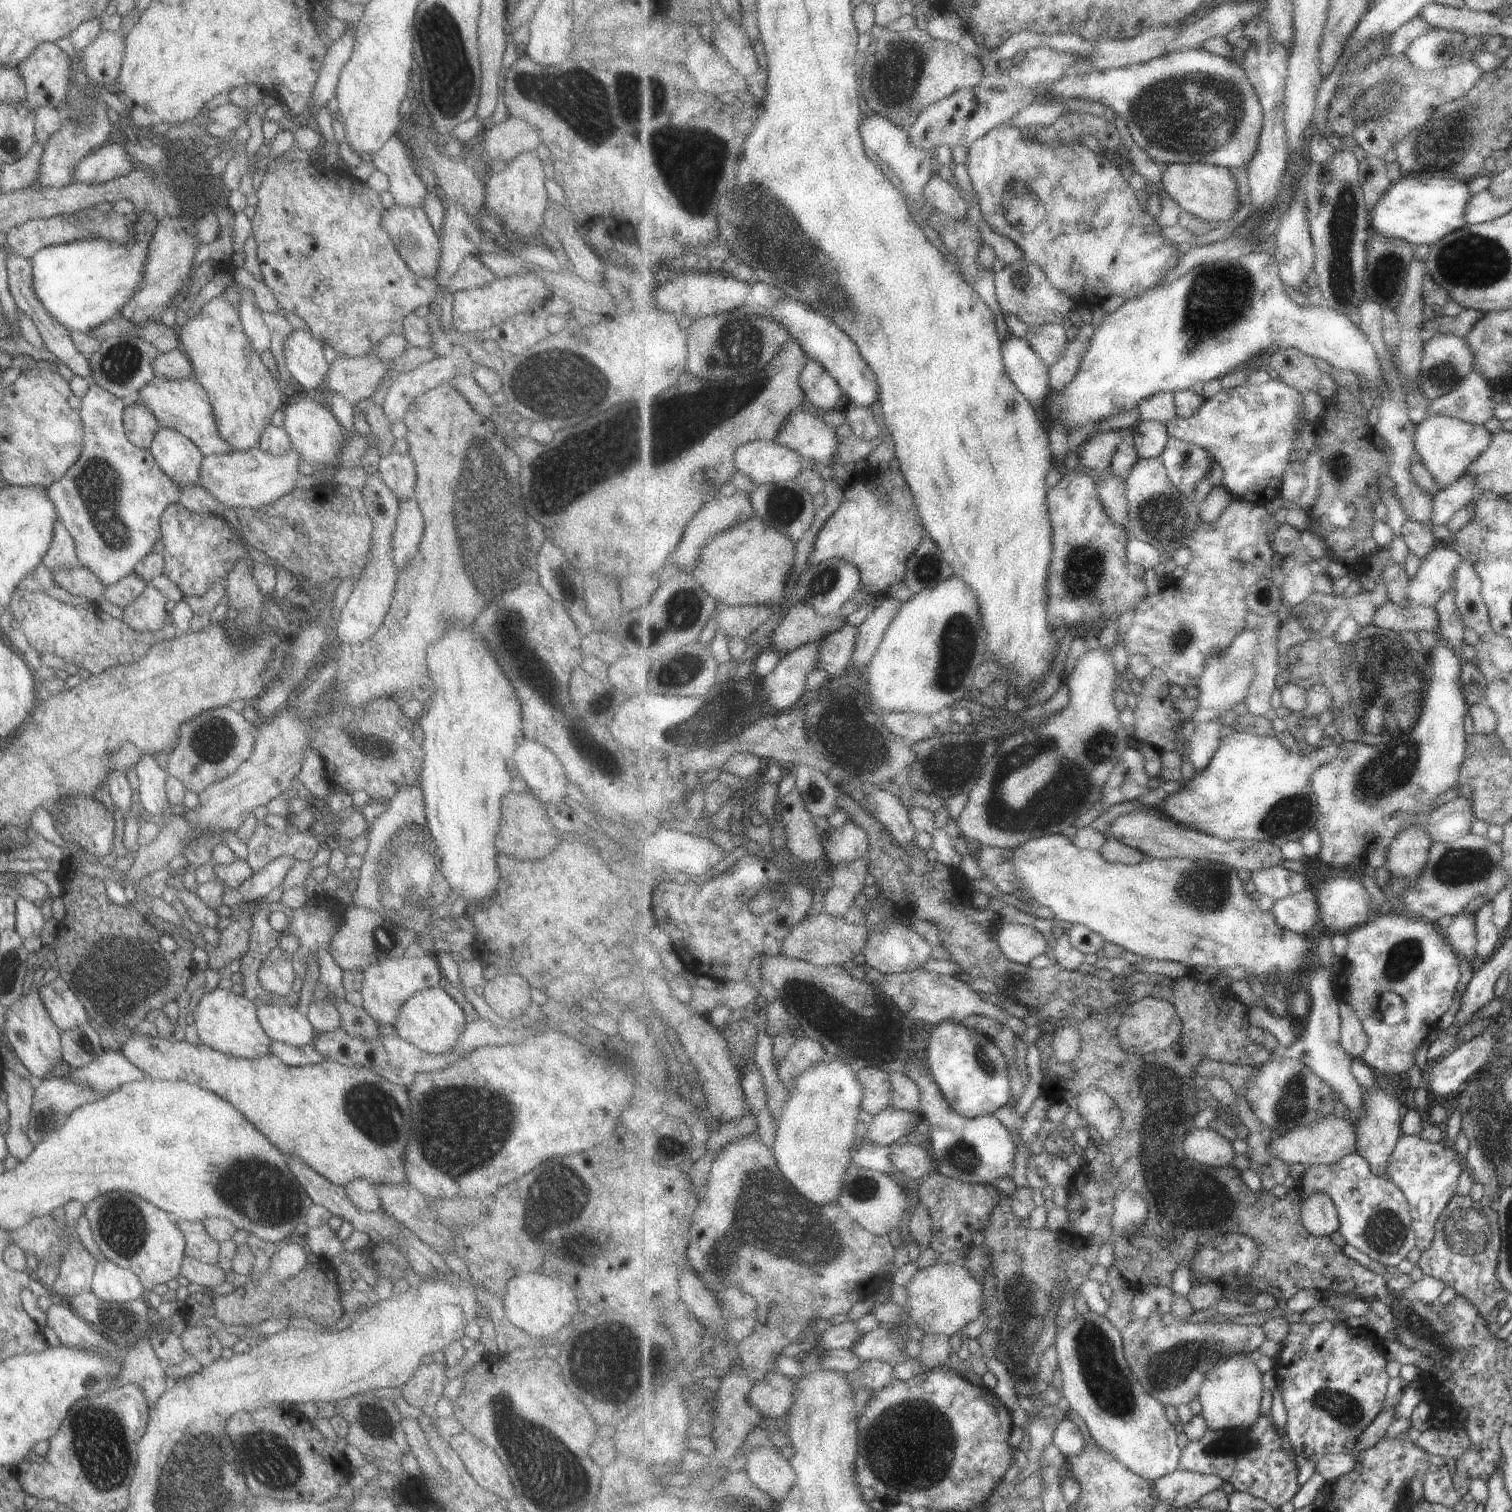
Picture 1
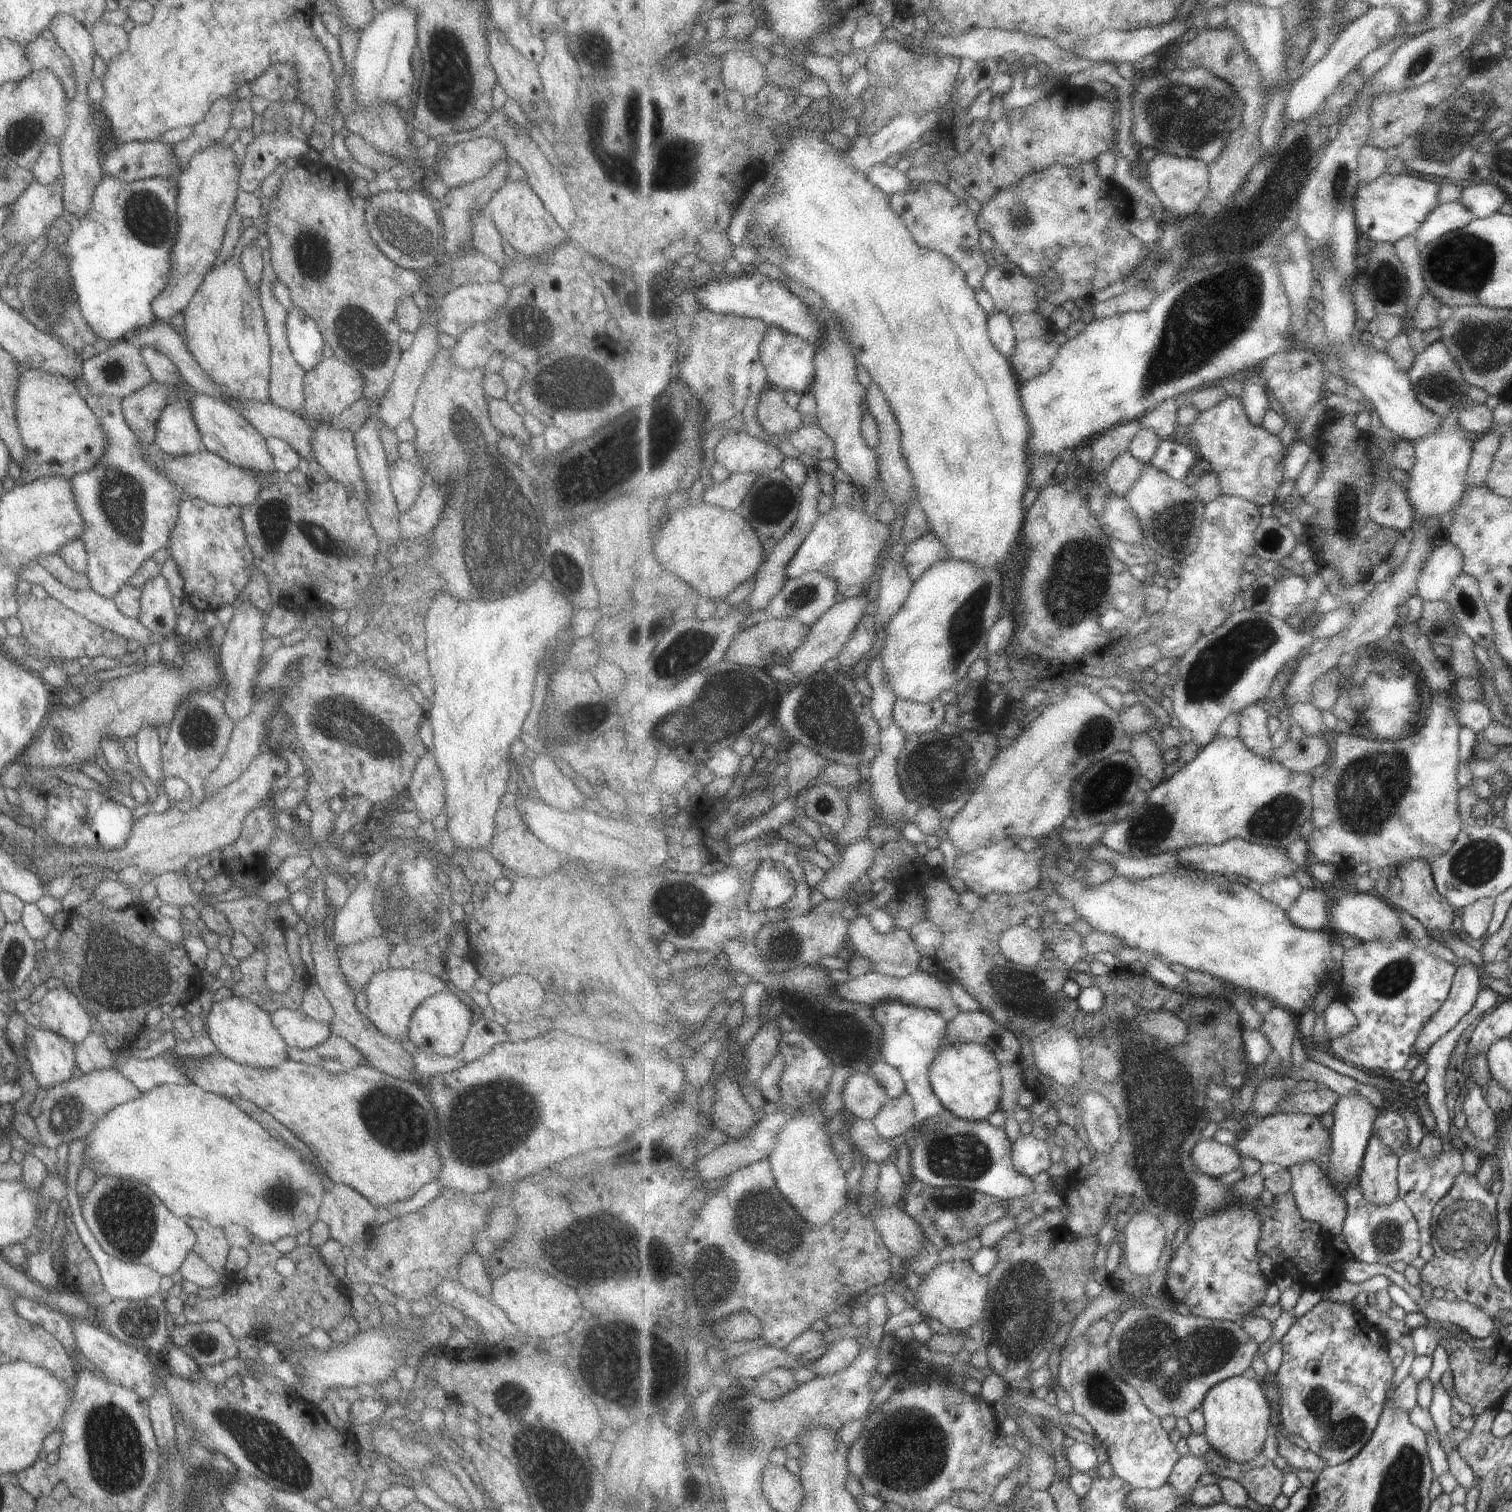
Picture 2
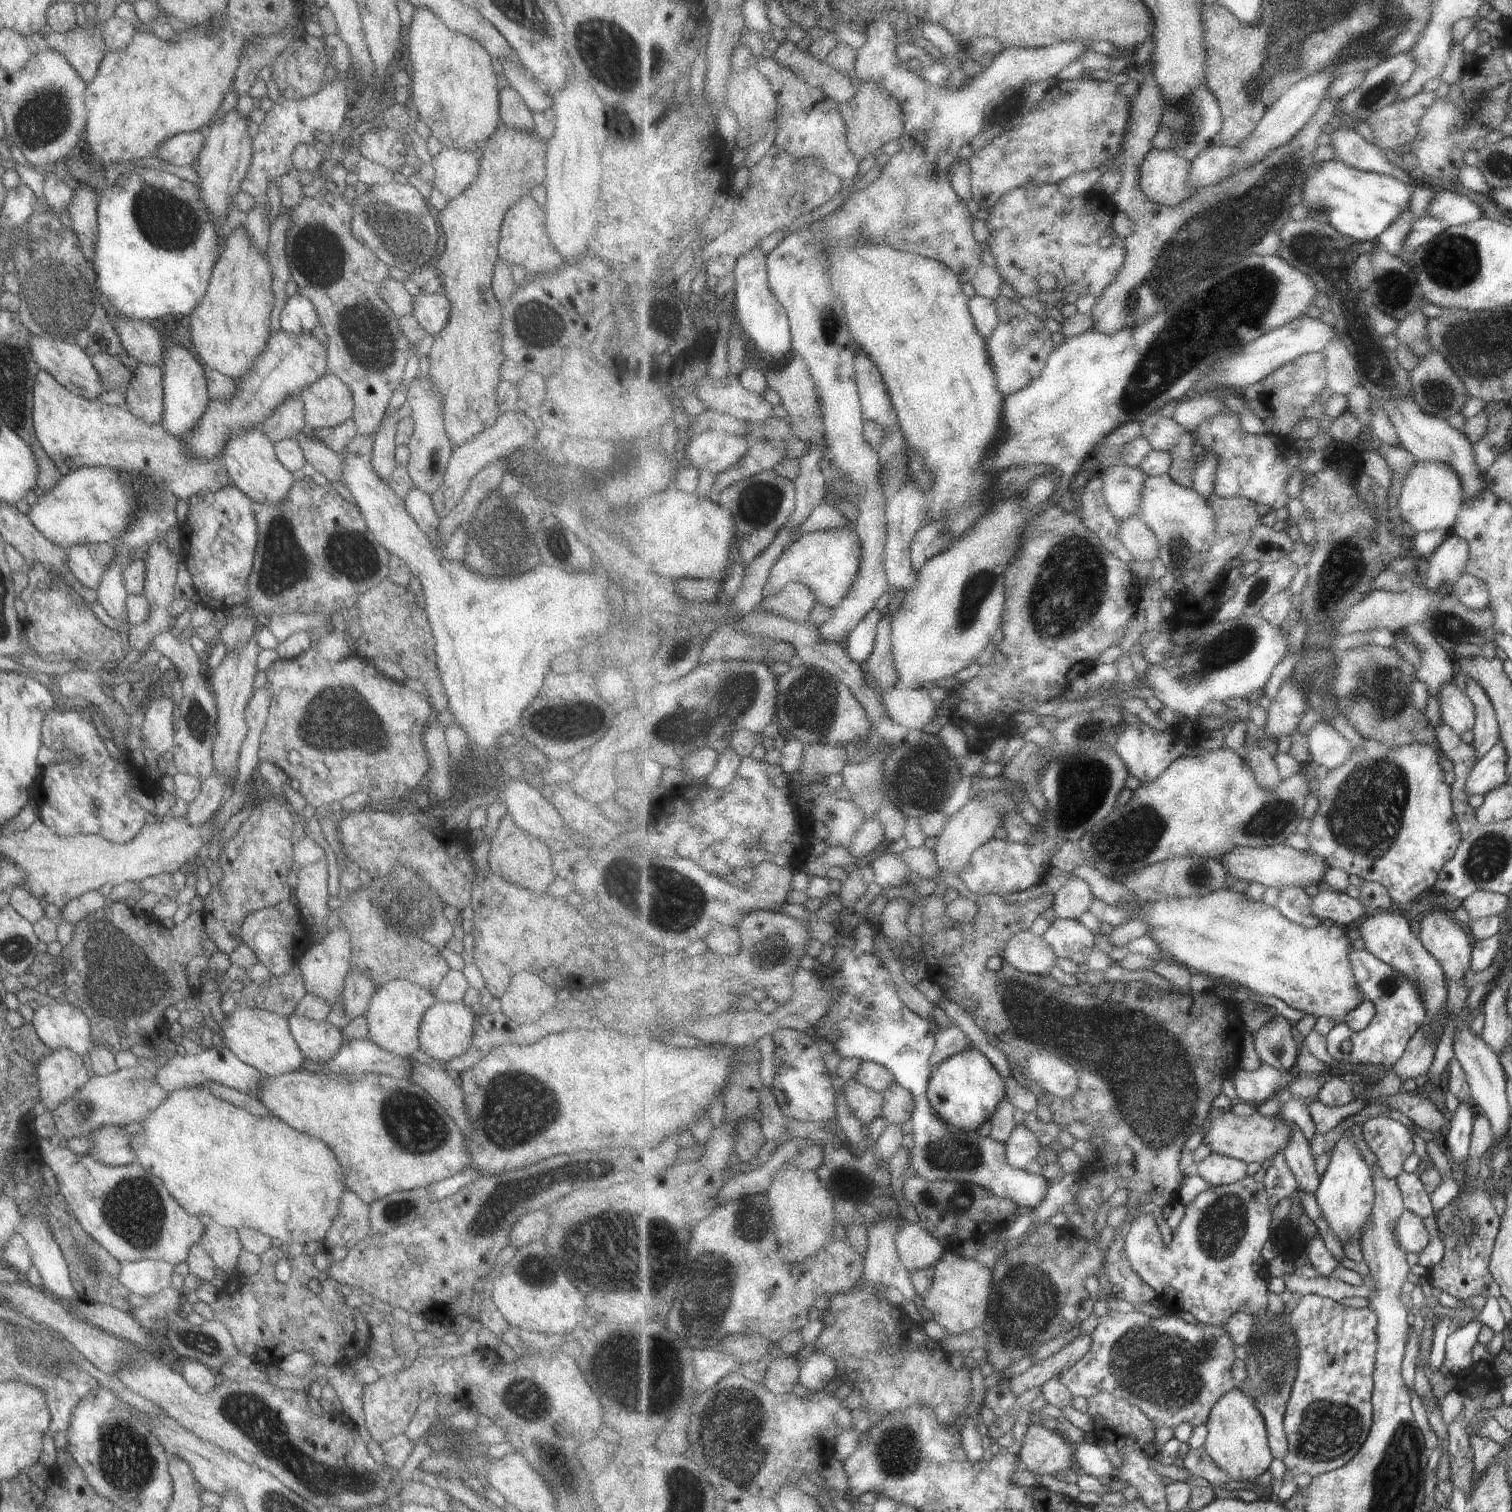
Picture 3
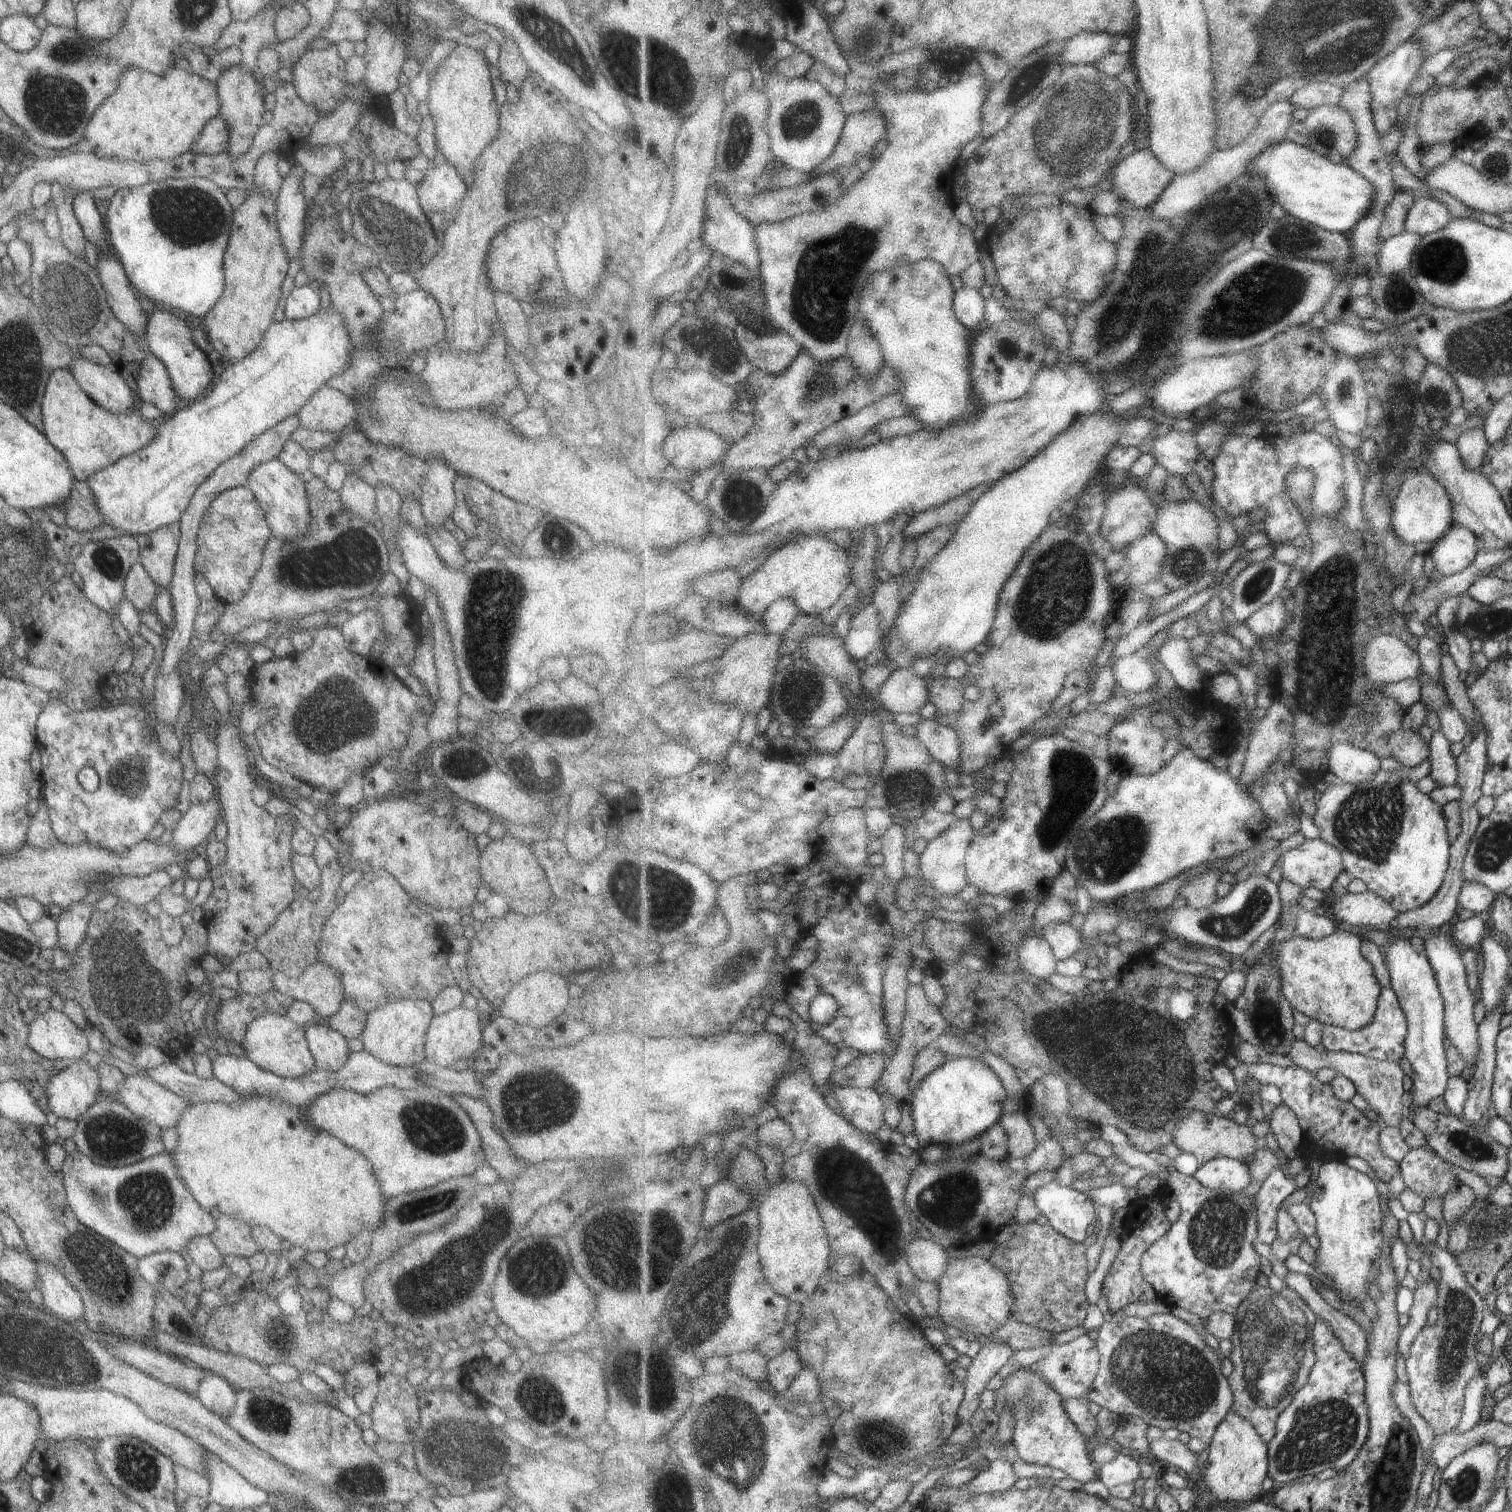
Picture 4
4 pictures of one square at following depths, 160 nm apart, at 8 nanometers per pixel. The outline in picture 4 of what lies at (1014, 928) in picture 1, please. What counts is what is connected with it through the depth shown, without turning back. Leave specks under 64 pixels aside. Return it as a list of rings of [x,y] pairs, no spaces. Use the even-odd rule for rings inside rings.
[[[1032,933],[1021,938],[1017,945],[1020,966],[1028,973],[1045,981],[1057,970],[1057,958],[1049,941]]]

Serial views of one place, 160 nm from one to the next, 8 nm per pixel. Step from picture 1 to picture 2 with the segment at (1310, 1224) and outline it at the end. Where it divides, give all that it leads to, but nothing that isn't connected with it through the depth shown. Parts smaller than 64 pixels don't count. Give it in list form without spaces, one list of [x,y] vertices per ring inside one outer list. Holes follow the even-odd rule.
[[[1309,1160],[1303,1164],[1293,1164],[1289,1169],[1292,1175],[1292,1192],[1296,1197],[1300,1214],[1321,1227],[1331,1236],[1343,1235],[1345,1220],[1347,1220],[1348,1205],[1344,1198],[1337,1192],[1337,1186],[1329,1180],[1327,1174],[1321,1170],[1319,1160]]]

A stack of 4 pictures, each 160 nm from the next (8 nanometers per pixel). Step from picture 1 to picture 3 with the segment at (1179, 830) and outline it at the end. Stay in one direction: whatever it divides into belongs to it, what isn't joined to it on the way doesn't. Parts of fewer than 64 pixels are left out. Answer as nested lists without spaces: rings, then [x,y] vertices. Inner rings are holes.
[[[1277,845],[1262,848],[1237,847],[1220,857],[1225,864],[1226,871],[1232,876],[1232,881],[1245,879],[1247,882],[1256,882],[1266,887],[1283,888],[1285,886],[1317,886],[1326,887],[1325,874],[1330,869],[1327,860],[1314,852],[1294,850],[1287,845]]]

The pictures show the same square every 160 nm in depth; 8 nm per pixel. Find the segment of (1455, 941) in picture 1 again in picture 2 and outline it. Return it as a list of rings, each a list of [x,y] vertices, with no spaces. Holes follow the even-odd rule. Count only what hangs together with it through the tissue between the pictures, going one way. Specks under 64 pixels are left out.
[[[1463,960],[1463,964],[1458,968],[1449,999],[1417,1038],[1415,1052],[1423,1056],[1423,1062],[1426,1062],[1427,1052],[1431,1050],[1431,1046],[1451,1032],[1475,1006],[1479,992],[1483,990],[1480,975],[1478,966],[1469,960]]]

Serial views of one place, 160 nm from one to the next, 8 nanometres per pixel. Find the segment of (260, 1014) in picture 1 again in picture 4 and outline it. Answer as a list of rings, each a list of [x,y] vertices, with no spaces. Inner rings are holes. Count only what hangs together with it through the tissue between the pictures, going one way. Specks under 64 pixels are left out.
[[[315,1020],[302,1027],[314,1066],[324,1071],[341,1068],[351,1053],[347,1048],[346,1038],[323,1021]]]

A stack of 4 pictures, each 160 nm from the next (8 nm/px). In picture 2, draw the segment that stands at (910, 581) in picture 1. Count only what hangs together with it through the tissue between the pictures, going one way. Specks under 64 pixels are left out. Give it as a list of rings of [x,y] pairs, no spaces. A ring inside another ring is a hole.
[[[929,530],[921,535],[917,540],[907,546],[905,552],[905,564],[907,564],[907,574],[911,576],[913,582],[919,580],[931,566],[949,560],[951,552],[949,548],[939,540],[939,536]]]

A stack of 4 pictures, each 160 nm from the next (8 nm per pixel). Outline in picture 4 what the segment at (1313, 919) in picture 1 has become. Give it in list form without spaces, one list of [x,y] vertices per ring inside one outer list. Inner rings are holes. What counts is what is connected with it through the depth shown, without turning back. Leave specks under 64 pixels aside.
[[[1368,889],[1361,894],[1346,893],[1333,904],[1332,911],[1338,923],[1371,926],[1384,932],[1399,918],[1399,912],[1387,900]]]

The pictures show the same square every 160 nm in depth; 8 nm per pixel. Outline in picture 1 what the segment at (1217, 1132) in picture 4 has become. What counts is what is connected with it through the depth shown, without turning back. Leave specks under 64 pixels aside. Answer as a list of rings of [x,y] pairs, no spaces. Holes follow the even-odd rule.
[[[1329,1116],[1325,1120],[1293,1128],[1289,1132],[1281,1132],[1281,1136],[1274,1136],[1269,1144],[1269,1152],[1275,1159],[1290,1164],[1303,1164],[1309,1166],[1331,1166],[1337,1160],[1345,1160],[1345,1156],[1357,1154],[1359,1138],[1357,1138],[1357,1124],[1349,1118]]]

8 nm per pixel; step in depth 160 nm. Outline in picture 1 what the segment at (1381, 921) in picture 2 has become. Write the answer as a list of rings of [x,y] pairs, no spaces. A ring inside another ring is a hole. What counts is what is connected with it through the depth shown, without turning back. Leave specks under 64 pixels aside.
[[[1332,876],[1329,879],[1319,882],[1314,888],[1319,898],[1319,908],[1321,912],[1321,926],[1327,928],[1330,934],[1345,934],[1355,930],[1355,928],[1363,927],[1369,921],[1375,910],[1376,902],[1369,896],[1369,892],[1365,890],[1361,878],[1341,878],[1341,876]]]

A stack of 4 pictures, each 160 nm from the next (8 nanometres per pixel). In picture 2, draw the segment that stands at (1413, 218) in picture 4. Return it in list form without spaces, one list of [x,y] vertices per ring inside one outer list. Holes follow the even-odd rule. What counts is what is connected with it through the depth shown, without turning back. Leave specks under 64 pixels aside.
[[[1475,182],[1472,186],[1465,187],[1461,191],[1461,197],[1457,200],[1465,204],[1473,218],[1486,218],[1498,212],[1505,204],[1507,192],[1492,182]]]

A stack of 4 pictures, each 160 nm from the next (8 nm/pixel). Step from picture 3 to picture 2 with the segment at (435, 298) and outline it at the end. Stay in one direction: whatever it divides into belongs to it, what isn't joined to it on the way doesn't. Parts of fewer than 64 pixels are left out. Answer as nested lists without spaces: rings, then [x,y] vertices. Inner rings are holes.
[[[497,281],[482,282],[482,283],[468,283],[462,286],[457,286],[449,293],[445,293],[445,296],[441,300],[435,302],[435,328],[439,330],[439,333],[443,333],[449,337],[456,338],[481,320],[487,320],[491,316],[495,316],[497,308],[501,308],[505,304],[509,296],[509,290],[504,286],[501,286]]]

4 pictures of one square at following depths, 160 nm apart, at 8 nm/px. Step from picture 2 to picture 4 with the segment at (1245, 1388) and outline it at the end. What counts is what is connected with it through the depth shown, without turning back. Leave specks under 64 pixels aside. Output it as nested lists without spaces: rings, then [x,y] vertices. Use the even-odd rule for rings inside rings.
[[[1229,1412],[1211,1438],[1206,1466],[1205,1483],[1214,1503],[1249,1503],[1258,1499],[1262,1484],[1269,1474],[1269,1444],[1261,1436],[1261,1432],[1257,1432],[1251,1420],[1237,1416],[1237,1412]]]

